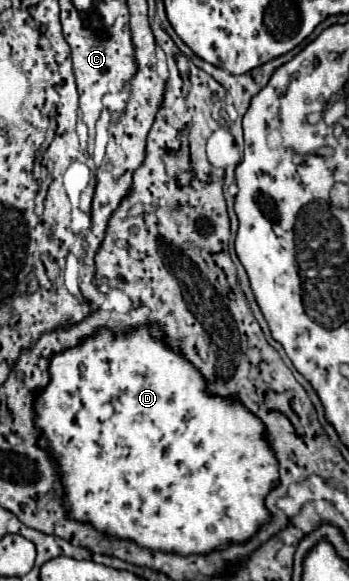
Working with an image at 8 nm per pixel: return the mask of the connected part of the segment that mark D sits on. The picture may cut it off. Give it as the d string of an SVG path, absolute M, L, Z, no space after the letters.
M138 325L114 333L112 329L104 327L98 329L92 337L80 341L80 345L72 349L64 349L52 355L48 365L50 381L44 389L36 391L34 409L36 409L36 427L40 429L40 447L48 449L56 461L56 469L60 469L60 481L64 481L64 505L68 505L68 517L72 521L90 523L96 531L118 537L130 539L144 549L178 553L178 555L208 555L216 549L226 549L232 543L246 543L262 525L270 521L270 511L264 505L266 495L278 485L278 461L272 453L270 441L266 437L264 423L254 413L248 413L242 401L234 397L216 397L208 393L208 383L200 377L200 371L176 353L168 343L160 341L164 333L158 325Z

